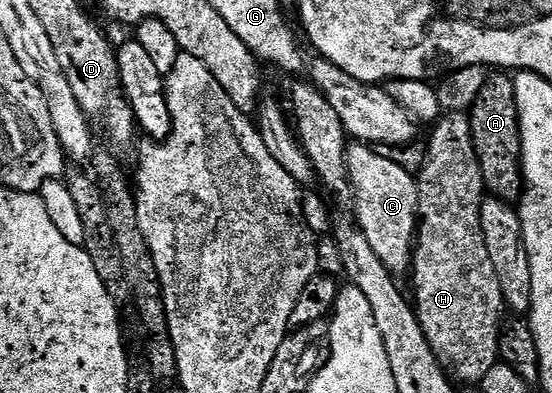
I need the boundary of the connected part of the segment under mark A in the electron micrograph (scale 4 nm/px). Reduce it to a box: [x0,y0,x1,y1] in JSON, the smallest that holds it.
[467,73,525,204]

